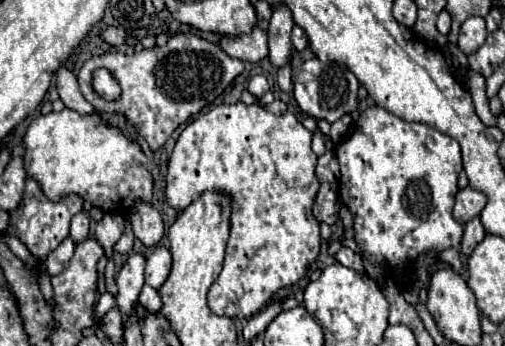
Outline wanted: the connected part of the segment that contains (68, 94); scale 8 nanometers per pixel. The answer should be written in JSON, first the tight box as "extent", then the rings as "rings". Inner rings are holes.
{"extent":[56,65,94,113],"rings":[[[60,65],[60,69],[56,71],[56,89],[58,89],[58,95],[68,109],[74,109],[80,113],[92,113],[94,111],[94,107],[80,95],[80,91],[76,87],[74,73],[70,73],[64,65]]]}

